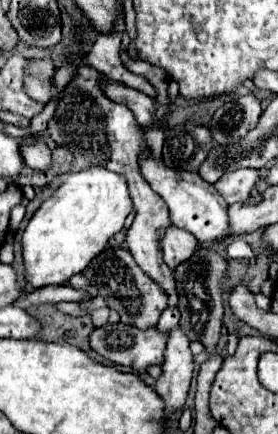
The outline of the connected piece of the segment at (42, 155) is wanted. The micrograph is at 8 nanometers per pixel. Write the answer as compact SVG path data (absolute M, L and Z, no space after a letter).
M28 144L22 148L24 164L36 170L46 170L52 162L52 152L44 144Z

